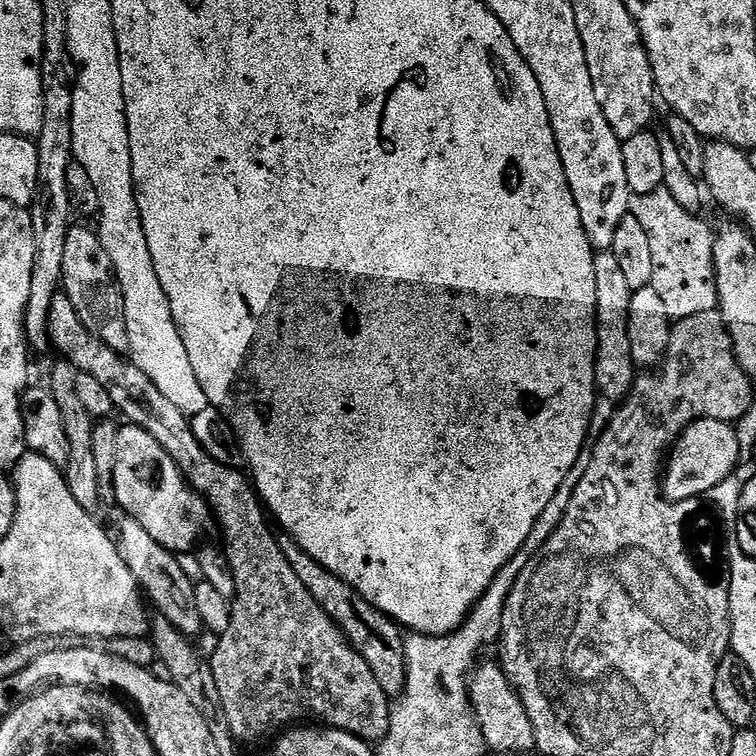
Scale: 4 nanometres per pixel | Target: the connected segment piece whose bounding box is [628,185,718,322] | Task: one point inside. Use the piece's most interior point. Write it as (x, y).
(683, 275)

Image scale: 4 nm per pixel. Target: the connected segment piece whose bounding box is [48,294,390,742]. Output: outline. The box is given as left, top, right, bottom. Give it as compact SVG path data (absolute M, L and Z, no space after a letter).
M63 294L53 298L48 314L48 339L51 347L60 351L59 355L67 360L77 372L90 374L98 378L102 386L106 386L106 394L110 394L112 407L117 413L121 412L127 423L137 424L178 466L178 470L188 481L188 487L197 496L204 497L209 513L220 523L224 531L224 544L228 565L232 568L232 577L236 594L231 605L232 621L229 629L218 636L216 649L210 655L210 663L218 686L222 710L225 711L232 735L237 741L264 740L271 732L279 733L297 722L304 722L307 716L316 715L321 725L337 728L349 732L359 740L379 742L388 732L388 714L390 711L390 697L384 693L382 686L378 686L378 678L370 670L366 658L358 654L348 643L343 630L334 623L324 612L322 605L310 594L301 579L291 569L290 562L280 549L279 539L268 529L269 517L262 507L262 501L256 495L255 487L247 475L239 468L231 468L206 454L194 438L192 421L178 406L167 400L132 364L131 359L125 358L121 353L115 352L106 346L78 318L78 310L74 310L74 302Z

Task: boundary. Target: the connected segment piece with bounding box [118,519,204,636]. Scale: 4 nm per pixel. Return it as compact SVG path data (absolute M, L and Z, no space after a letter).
M134 519L123 521L124 524L118 535L119 553L122 554L123 561L134 574L134 578L139 582L143 595L147 601L154 604L156 611L172 623L179 631L187 636L203 633L204 627L199 616L199 612L194 604L194 582L189 579L185 570L178 562L179 557L170 551L166 551L160 546L150 534L139 526Z

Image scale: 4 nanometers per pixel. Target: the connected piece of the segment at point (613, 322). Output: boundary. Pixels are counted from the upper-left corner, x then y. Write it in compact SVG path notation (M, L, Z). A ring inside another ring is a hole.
M610 250L597 253L594 272L597 285L595 384L603 399L620 402L627 397L636 377L628 332L629 302L633 290L623 277L618 258Z

